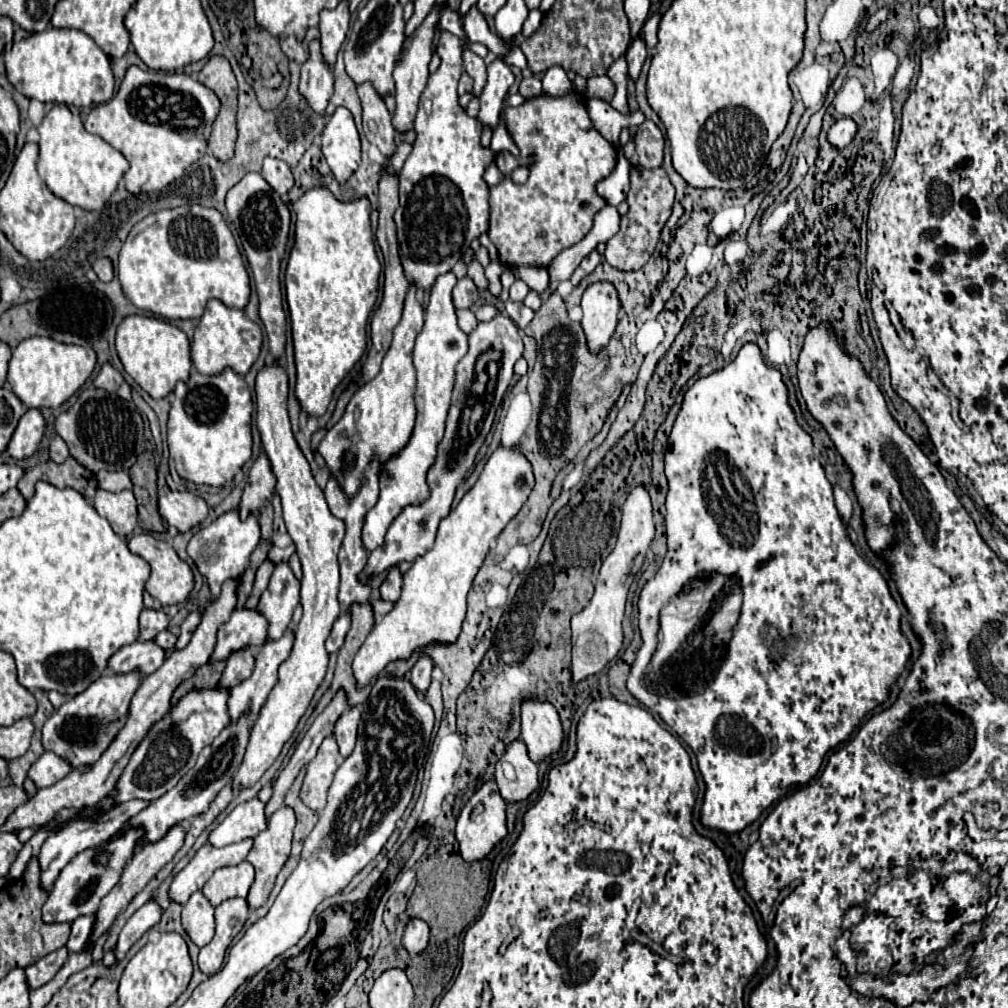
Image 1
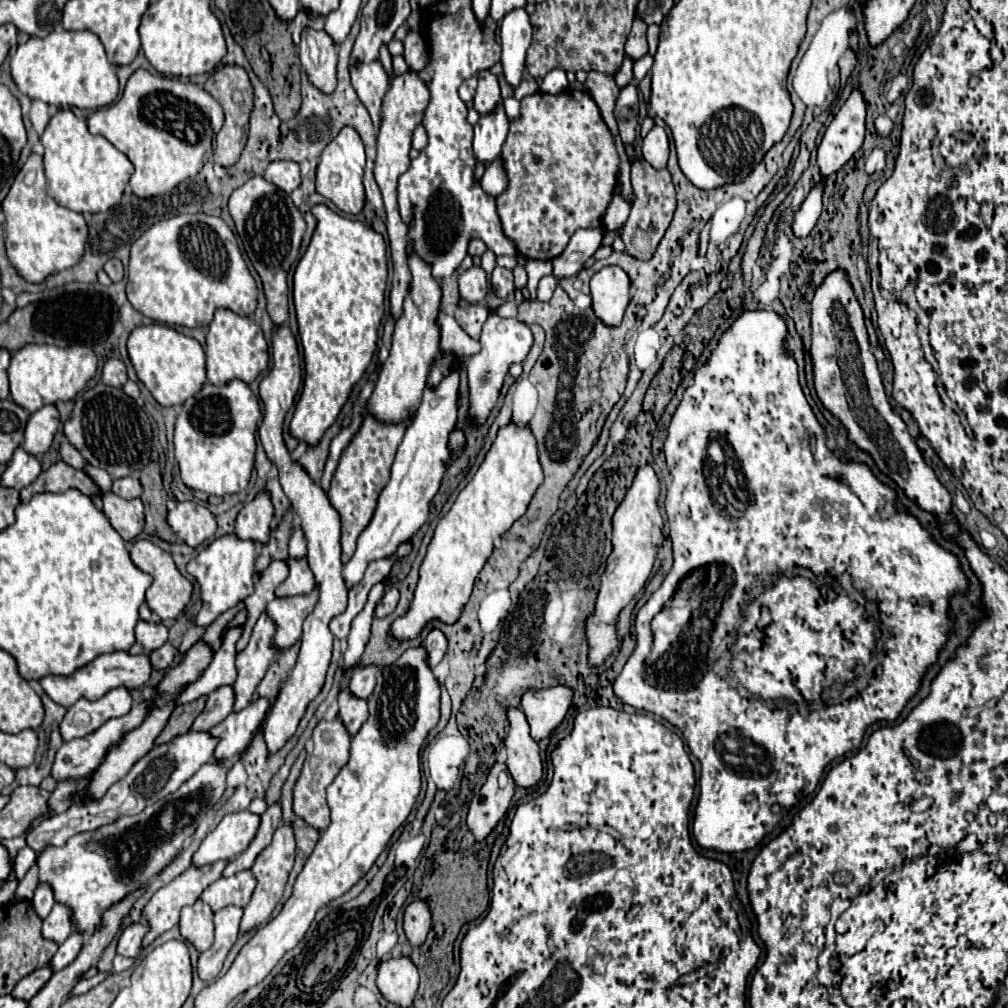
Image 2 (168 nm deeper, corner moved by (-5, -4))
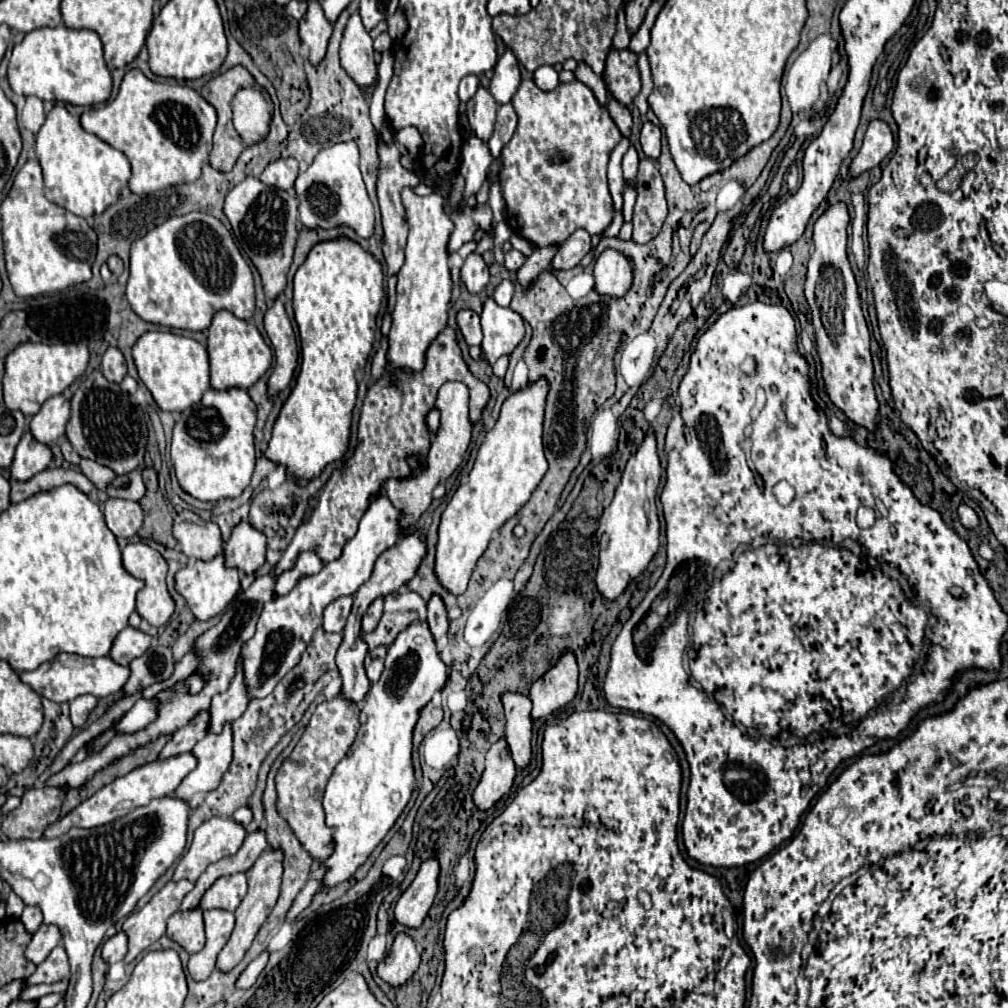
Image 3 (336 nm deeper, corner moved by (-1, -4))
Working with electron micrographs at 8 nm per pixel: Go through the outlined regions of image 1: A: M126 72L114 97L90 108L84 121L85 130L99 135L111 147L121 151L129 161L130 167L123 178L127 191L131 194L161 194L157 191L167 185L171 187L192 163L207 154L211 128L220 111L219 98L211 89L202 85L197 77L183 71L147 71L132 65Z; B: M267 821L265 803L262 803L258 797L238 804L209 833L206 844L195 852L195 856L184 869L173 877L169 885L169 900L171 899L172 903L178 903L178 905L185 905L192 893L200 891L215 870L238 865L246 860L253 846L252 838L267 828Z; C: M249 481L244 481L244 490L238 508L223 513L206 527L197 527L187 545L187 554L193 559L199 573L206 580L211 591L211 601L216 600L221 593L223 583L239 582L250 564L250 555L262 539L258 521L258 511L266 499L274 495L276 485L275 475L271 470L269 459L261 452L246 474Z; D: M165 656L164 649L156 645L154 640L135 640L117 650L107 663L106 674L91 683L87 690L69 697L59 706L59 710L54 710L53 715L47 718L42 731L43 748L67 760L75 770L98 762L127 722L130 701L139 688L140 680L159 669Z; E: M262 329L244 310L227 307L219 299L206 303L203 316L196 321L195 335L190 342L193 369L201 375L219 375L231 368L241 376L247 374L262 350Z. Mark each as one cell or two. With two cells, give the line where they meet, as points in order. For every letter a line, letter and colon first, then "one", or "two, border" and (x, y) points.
A: one
B: two, border (251, 838), (245, 838), (219, 847), (206, 844)
C: two, border (238, 508), (238, 514), (243, 519), (252, 511), (257, 514)
D: two, border (108, 671), (122, 673), (135, 670), (141, 679)
E: one

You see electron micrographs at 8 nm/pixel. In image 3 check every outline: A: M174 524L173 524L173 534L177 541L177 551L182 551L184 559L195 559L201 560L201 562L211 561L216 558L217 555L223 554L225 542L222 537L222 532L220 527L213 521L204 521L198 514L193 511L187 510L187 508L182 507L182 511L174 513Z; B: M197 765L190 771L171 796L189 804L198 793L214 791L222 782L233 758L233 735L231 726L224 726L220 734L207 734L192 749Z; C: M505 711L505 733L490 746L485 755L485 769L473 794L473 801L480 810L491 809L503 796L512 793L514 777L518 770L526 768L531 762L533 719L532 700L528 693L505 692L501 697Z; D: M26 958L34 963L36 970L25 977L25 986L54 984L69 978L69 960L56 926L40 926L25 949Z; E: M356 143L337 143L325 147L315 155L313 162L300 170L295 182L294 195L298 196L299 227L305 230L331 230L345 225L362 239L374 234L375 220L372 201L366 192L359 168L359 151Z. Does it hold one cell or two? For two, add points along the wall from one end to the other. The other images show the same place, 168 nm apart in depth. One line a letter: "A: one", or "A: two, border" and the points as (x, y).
A: one
B: one
C: two, border (502, 736), (505, 738), (511, 759), (517, 770)
D: two, border (61, 944), (58, 944), (37, 965)
E: one

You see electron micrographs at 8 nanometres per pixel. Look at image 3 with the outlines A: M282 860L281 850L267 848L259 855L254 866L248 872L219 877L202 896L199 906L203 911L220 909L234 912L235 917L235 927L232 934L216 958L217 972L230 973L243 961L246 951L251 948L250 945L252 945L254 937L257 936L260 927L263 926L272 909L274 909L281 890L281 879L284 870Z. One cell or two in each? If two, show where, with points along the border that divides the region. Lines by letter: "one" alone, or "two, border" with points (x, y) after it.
A: two, border (245, 873), (245, 894), (232, 911)

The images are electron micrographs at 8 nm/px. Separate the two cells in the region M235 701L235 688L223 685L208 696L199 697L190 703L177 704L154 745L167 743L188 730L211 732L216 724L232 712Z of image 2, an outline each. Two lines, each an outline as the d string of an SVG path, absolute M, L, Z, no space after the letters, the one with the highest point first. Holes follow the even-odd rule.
M223 685L216 688L207 696L206 706L202 713L196 717L191 730L211 732L216 724L221 723L221 720L226 719L226 716L232 712L235 701L236 693L233 686Z
M202 696L190 703L177 704L170 715L170 719L168 719L166 728L158 735L154 745L167 743L177 735L191 730L196 717L202 713L204 706L206 706L206 700L207 696Z

